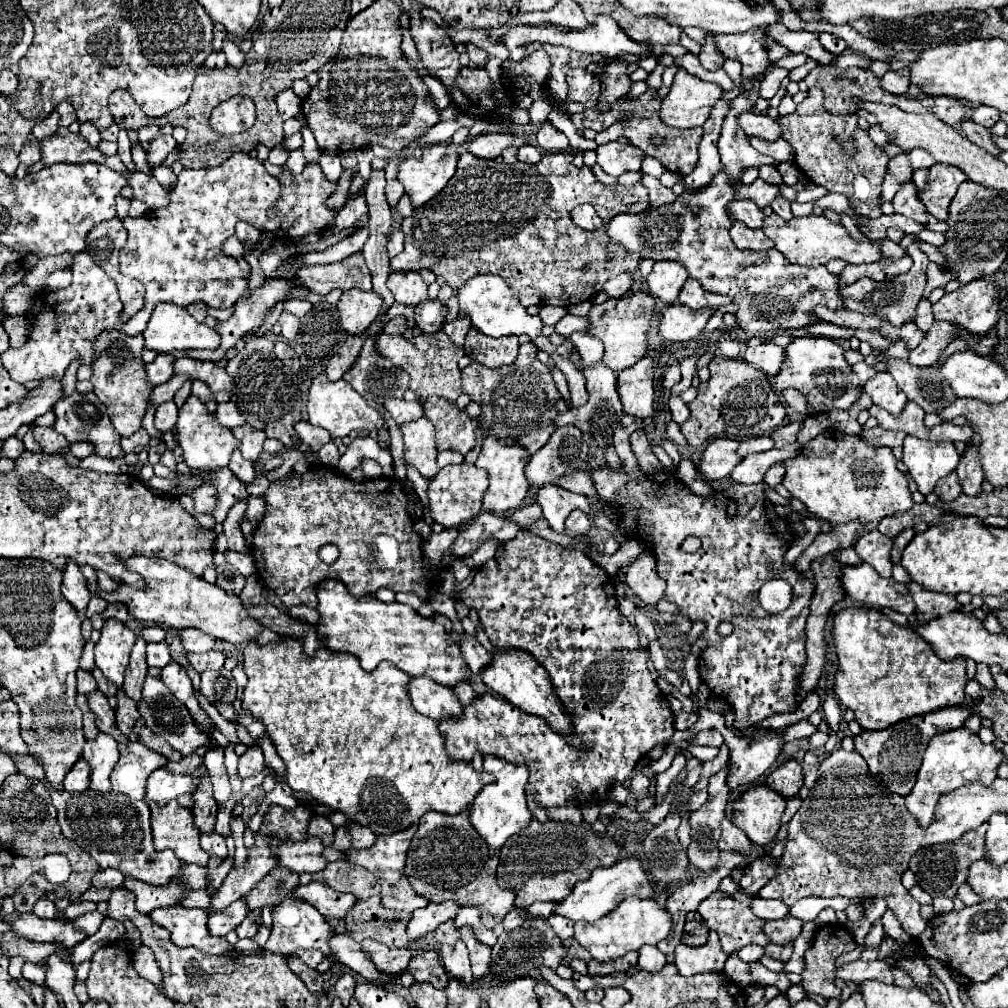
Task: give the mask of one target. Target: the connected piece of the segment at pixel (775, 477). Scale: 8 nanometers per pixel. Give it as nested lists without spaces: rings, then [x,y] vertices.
[[[783,463],[773,465],[773,467],[767,471],[767,475],[765,475],[765,483],[767,483],[769,487],[777,487],[781,481],[783,481]]]

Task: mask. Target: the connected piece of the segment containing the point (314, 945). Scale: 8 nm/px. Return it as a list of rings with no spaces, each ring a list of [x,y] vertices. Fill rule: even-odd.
[[[287,895],[273,909],[273,927],[271,927],[271,937],[267,939],[265,949],[271,953],[279,953],[279,955],[291,955],[295,949],[317,949],[331,961],[331,965],[341,965],[339,959],[335,957],[333,949],[327,945],[333,935],[335,935],[335,931],[325,921],[325,917],[317,913],[315,907],[305,905],[303,901],[295,901],[295,897]]]

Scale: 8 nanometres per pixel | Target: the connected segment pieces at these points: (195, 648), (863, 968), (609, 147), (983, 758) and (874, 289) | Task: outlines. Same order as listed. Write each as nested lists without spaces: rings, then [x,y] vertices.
[[[183,629],[181,641],[185,651],[189,653],[207,653],[215,647],[215,637],[209,637],[207,633],[199,633],[199,629]]]
[[[853,961],[847,963],[839,969],[839,977],[843,981],[851,981],[855,985],[869,981],[869,979],[877,979],[883,983],[893,983],[893,973],[891,967],[885,961]]]
[[[619,141],[605,143],[597,149],[597,163],[601,169],[613,177],[619,177],[625,171],[639,171],[645,153],[635,145],[625,145]]]
[[[967,727],[953,729],[951,733],[935,735],[925,751],[921,769],[917,773],[917,781],[913,791],[907,795],[907,809],[917,817],[919,825],[927,827],[933,821],[937,797],[943,793],[951,793],[953,789],[965,785],[965,783],[983,783],[991,785],[991,781],[997,777],[999,765],[1005,761],[1005,753],[997,751],[993,745],[985,745],[981,741],[973,741],[973,731]]]
[[[911,243],[907,247],[909,257],[913,259],[913,267],[909,273],[899,275],[891,281],[871,281],[871,279],[859,279],[853,285],[841,287],[839,295],[843,299],[843,305],[851,311],[859,311],[859,313],[879,313],[881,317],[887,317],[889,321],[895,321],[895,325],[899,325],[899,321],[911,321],[915,317],[915,307],[923,297],[923,289],[925,289],[925,269],[927,269],[927,255],[919,249],[917,243]]]

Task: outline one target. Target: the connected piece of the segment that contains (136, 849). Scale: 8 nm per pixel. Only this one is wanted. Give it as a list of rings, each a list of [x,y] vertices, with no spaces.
[[[47,785],[47,789],[57,809],[57,821],[63,829],[63,835],[73,839],[81,849],[87,849],[103,869],[119,869],[123,875],[133,875],[139,881],[159,887],[169,885],[171,879],[179,873],[183,861],[177,855],[169,857],[153,849],[149,805],[145,805],[145,801],[135,801],[115,791],[57,793],[57,789],[51,789],[51,785]]]

